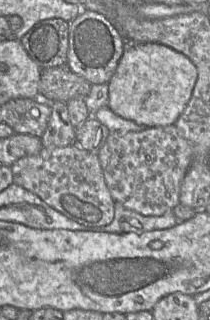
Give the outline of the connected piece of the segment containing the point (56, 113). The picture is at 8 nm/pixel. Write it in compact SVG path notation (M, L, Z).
M50 102L51 115L47 128L41 137L46 148L66 147L75 143L75 128L69 118L66 103Z

